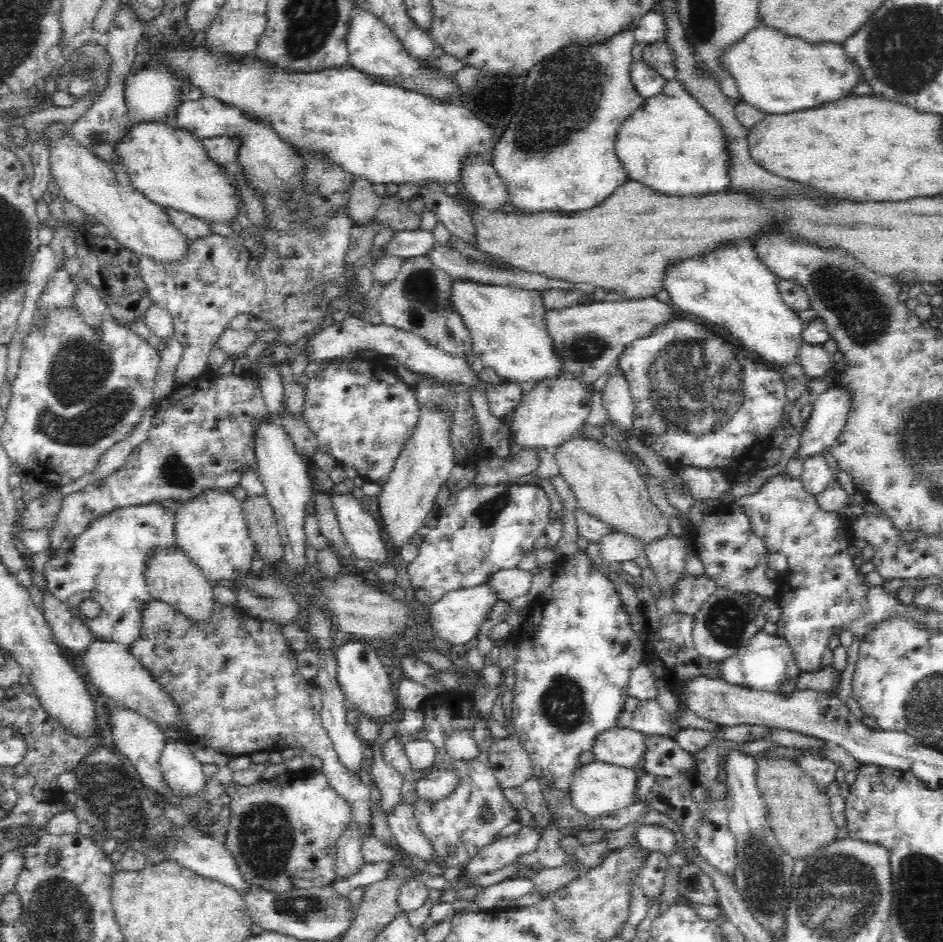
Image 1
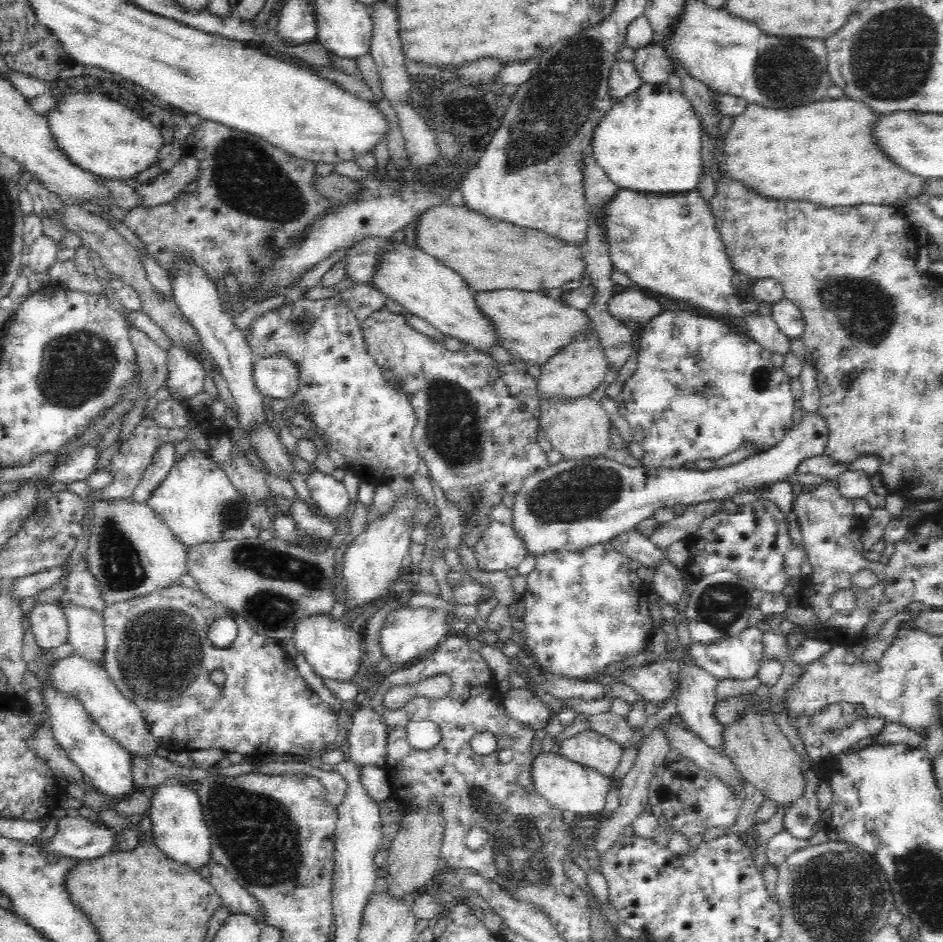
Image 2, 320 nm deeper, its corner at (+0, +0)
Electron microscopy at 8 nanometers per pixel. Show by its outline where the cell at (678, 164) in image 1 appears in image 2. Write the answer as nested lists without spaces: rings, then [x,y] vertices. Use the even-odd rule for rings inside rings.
[[[643,83],[636,92],[619,99],[596,128],[592,155],[621,190],[644,194],[678,194],[698,188],[704,176],[702,162],[702,124],[692,104],[671,83]]]

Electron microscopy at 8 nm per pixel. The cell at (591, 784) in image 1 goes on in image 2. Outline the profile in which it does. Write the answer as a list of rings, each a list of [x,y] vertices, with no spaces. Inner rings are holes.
[[[554,752],[542,753],[534,758],[534,785],[554,807],[570,810],[583,818],[598,816],[604,810],[606,796],[613,789],[612,776],[604,775],[592,767],[582,766]]]

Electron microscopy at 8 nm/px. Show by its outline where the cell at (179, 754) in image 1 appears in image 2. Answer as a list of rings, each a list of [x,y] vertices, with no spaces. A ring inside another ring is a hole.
[[[183,780],[165,782],[152,789],[147,815],[154,831],[154,843],[168,857],[180,863],[188,863],[200,870],[211,859],[211,834],[206,824],[198,791]]]

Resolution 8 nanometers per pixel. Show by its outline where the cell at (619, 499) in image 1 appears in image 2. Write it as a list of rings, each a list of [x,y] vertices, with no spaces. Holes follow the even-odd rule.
[[[589,397],[580,398],[576,401],[544,401],[543,404],[540,403],[539,405],[539,412],[539,426],[545,430],[546,438],[551,442],[552,450],[560,452],[563,460],[611,456],[611,420],[600,401],[595,401]]]

